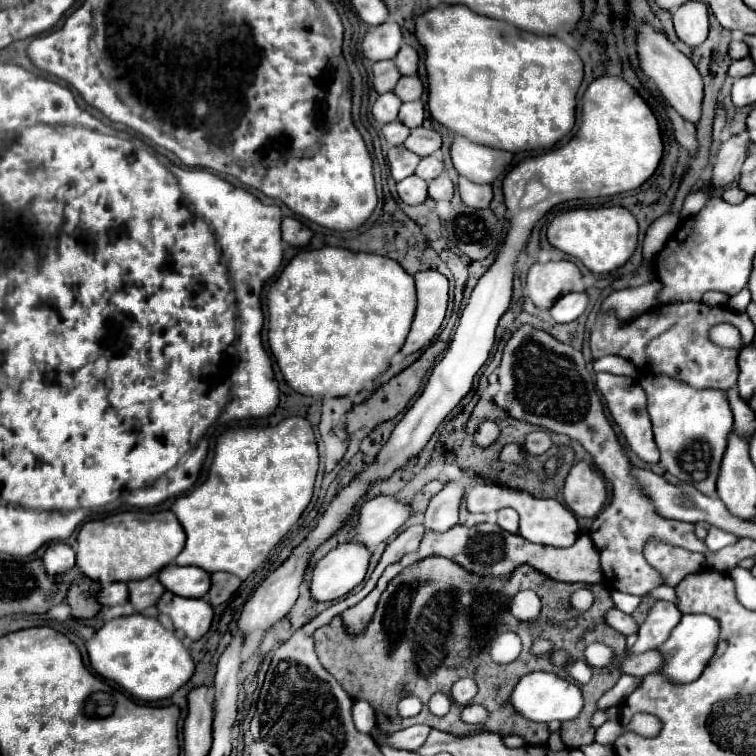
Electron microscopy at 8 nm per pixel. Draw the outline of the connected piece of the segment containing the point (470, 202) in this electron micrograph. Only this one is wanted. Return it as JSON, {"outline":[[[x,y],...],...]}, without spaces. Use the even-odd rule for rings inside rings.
{"outline":[[[459,176],[459,194],[461,194],[461,200],[471,208],[489,208],[493,198],[491,186],[475,184],[463,176]]]}

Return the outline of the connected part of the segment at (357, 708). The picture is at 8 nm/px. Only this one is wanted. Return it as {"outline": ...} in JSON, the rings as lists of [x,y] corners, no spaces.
{"outline":[[[355,700],[353,702],[353,722],[361,732],[371,732],[371,728],[375,726],[373,706],[365,700]]]}

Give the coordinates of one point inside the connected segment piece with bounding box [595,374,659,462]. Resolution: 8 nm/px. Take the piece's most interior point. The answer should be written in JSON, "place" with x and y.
{"place":[625,398]}

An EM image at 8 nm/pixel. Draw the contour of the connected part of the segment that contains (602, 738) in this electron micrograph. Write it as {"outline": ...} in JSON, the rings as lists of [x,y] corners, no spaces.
{"outline":[[[605,722],[597,732],[595,732],[595,742],[599,742],[601,746],[613,746],[613,742],[617,740],[619,734],[623,734],[623,726],[619,722]]]}

